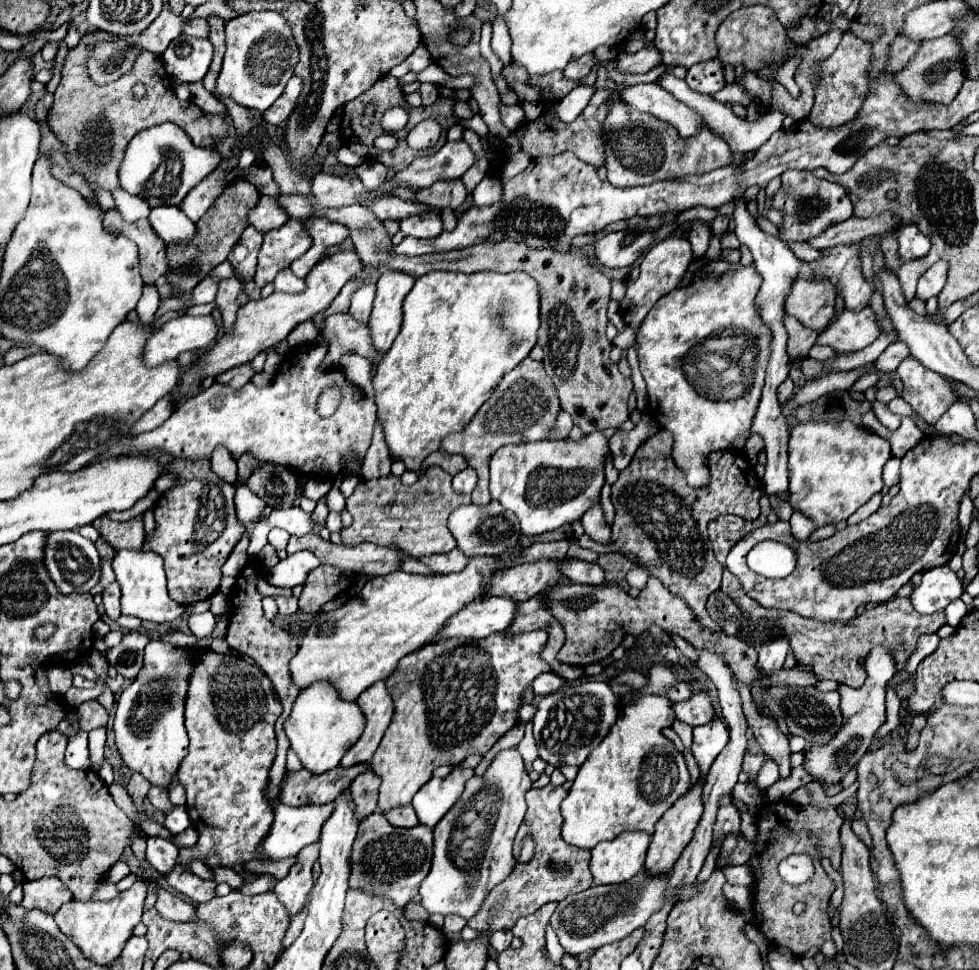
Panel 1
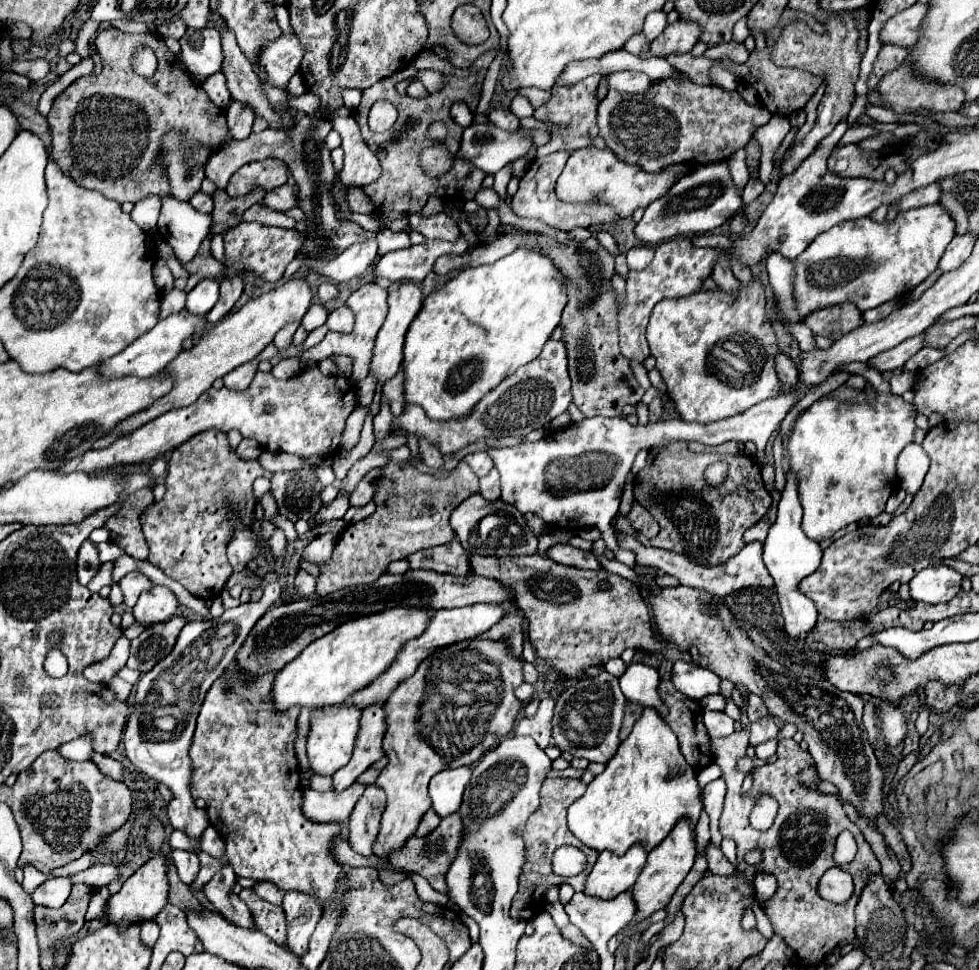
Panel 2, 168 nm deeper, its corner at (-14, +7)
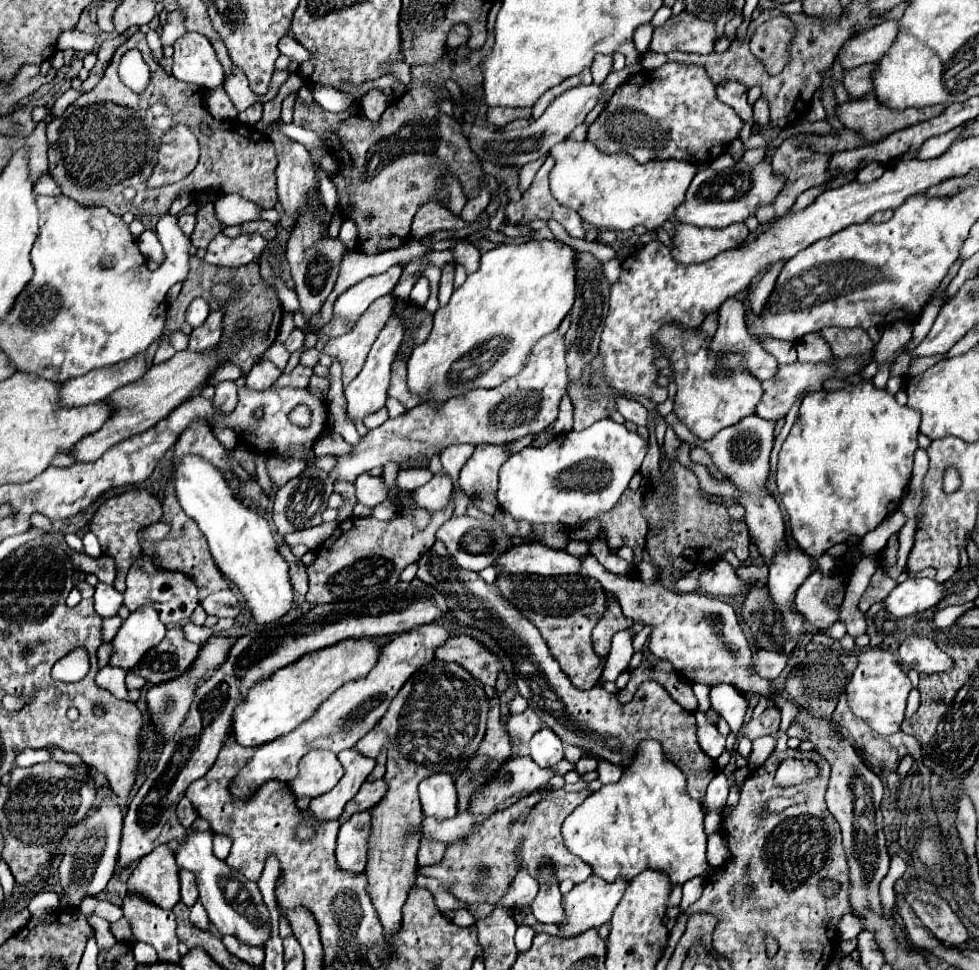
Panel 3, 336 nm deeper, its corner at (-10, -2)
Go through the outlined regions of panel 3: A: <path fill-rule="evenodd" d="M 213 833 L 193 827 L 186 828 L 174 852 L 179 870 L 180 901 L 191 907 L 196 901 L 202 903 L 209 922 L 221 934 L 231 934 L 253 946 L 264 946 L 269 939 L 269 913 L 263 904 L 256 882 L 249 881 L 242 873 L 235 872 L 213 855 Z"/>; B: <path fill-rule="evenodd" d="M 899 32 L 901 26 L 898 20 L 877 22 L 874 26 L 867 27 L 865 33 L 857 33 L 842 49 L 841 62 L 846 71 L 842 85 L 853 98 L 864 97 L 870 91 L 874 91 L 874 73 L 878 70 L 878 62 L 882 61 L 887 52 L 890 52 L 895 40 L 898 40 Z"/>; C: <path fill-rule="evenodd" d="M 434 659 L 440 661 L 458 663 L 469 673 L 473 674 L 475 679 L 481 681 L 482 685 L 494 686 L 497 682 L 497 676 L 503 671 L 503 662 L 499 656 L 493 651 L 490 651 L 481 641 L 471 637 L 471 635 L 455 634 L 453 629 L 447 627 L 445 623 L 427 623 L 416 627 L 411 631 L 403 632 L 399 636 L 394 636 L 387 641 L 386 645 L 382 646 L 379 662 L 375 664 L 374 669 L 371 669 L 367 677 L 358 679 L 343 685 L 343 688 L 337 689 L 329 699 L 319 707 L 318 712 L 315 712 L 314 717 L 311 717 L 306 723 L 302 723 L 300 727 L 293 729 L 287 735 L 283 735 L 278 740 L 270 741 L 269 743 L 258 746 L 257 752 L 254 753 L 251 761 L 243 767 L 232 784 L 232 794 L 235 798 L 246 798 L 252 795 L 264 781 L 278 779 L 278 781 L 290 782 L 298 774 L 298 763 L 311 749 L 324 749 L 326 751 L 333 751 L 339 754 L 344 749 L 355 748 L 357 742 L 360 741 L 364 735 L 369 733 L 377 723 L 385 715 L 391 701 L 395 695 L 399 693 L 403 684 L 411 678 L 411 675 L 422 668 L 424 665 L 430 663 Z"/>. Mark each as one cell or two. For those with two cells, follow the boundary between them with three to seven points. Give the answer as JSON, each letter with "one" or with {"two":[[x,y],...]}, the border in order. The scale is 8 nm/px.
{"A":{"two":[[180,869],[187,869],[195,877],[198,899]]},"B":{"two":[[877,63],[867,62],[845,70]]},"C":{"two":[[458,636],[454,636],[443,644],[434,653],[434,658]]}}

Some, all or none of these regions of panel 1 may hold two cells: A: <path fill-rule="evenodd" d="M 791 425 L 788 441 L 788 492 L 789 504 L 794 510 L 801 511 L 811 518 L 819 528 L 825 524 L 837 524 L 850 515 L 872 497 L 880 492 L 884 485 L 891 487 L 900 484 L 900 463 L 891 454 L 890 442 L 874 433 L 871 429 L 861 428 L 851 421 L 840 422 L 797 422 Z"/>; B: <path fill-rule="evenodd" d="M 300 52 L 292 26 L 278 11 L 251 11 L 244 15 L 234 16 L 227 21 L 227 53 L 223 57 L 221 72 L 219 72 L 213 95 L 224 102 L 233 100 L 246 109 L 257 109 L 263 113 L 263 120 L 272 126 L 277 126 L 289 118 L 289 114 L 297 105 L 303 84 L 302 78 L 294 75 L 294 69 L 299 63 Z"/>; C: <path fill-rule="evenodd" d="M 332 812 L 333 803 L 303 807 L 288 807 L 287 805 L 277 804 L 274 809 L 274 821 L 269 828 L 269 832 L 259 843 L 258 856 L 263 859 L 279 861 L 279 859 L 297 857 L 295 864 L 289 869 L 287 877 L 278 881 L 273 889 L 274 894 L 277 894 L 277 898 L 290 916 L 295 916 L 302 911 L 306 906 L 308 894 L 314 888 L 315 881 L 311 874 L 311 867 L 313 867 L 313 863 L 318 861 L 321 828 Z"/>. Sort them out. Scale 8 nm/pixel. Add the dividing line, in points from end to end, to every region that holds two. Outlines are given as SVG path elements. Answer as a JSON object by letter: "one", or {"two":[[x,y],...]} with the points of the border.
{"A":{"two":[[892,456],[881,469],[881,477],[884,484]]},"B":{"two":[[294,75],[285,84],[282,93],[263,113]]},"C":{"two":[[319,840],[317,839],[306,844],[296,856]]}}

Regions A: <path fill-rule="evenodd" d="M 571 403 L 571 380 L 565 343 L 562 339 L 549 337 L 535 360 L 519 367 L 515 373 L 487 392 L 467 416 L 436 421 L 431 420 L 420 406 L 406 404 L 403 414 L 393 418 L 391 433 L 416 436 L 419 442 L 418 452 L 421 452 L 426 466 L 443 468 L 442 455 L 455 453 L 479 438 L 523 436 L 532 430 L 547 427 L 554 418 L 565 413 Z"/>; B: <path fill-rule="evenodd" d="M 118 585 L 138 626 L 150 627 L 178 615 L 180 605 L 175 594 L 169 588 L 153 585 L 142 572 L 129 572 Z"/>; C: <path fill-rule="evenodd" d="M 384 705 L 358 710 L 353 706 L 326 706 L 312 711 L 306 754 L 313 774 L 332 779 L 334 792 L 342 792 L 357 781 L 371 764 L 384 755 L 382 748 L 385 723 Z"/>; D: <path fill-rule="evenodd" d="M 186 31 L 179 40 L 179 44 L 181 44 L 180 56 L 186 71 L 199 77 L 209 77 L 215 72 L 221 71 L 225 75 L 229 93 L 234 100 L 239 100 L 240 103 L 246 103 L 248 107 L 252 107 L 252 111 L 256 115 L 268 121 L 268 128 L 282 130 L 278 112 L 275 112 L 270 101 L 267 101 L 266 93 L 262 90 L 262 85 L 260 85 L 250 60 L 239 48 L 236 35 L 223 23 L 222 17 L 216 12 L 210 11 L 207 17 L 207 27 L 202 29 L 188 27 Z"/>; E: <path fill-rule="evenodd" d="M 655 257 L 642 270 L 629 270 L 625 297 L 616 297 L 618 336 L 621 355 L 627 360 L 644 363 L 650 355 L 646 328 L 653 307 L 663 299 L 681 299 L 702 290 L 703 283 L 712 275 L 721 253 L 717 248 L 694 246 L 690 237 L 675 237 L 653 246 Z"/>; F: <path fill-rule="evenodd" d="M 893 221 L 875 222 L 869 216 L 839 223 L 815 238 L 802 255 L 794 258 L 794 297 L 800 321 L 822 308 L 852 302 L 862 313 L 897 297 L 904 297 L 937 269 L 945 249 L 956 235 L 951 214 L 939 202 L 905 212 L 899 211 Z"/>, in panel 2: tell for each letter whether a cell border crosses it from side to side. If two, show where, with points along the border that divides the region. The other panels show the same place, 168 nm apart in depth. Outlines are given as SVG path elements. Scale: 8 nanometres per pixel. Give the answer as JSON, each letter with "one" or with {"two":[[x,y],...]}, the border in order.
{"A":{"two":[[418,439],[421,436],[423,437],[434,444],[442,454]]},"B":{"two":[[154,585],[151,589],[143,591],[138,596],[132,609]]},"C":{"two":[[362,710],[358,719],[357,734],[350,758],[330,777]]},"D":{"two":[[207,26],[212,26],[219,32],[223,56],[220,70]]},"E":"one","F":"one"}

